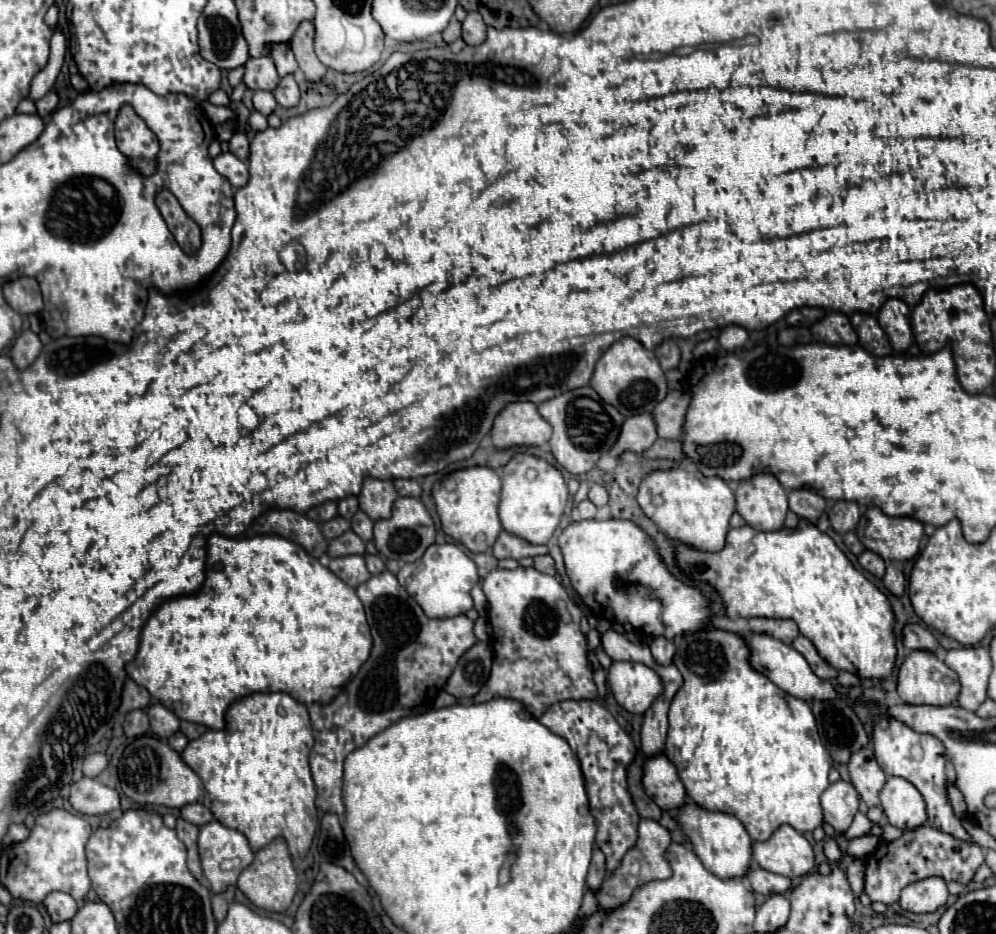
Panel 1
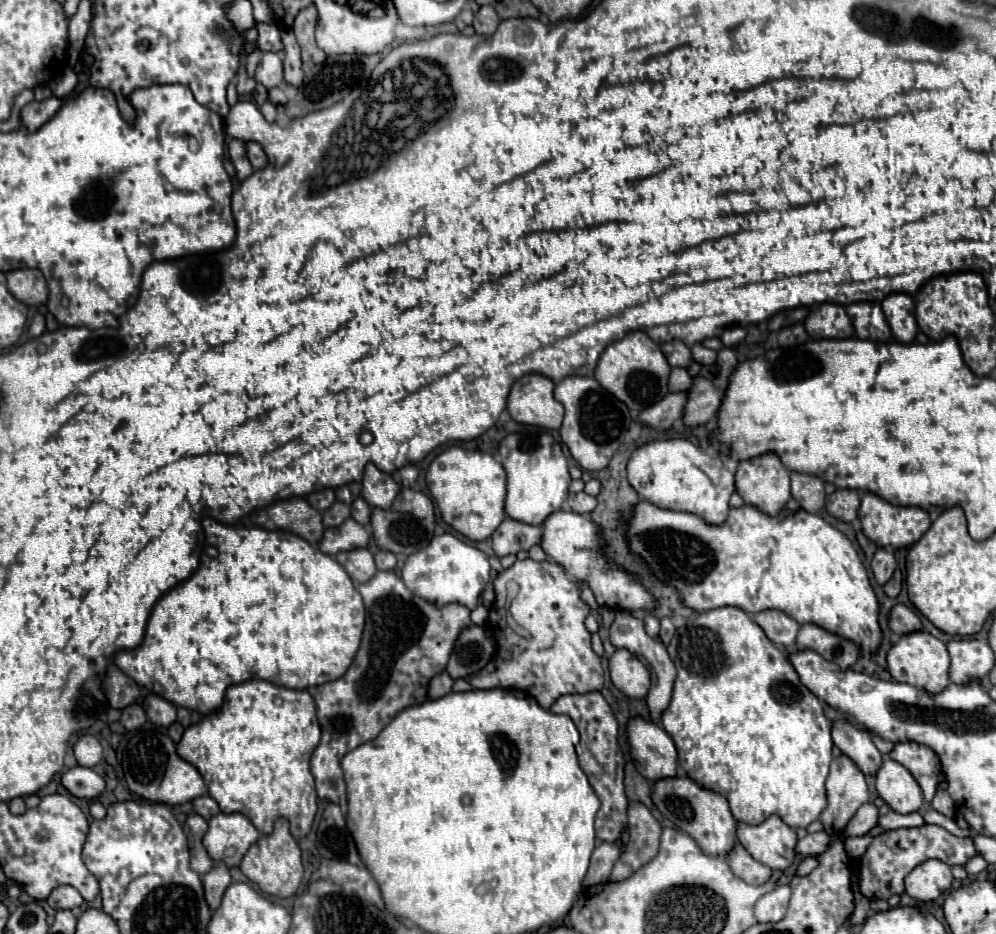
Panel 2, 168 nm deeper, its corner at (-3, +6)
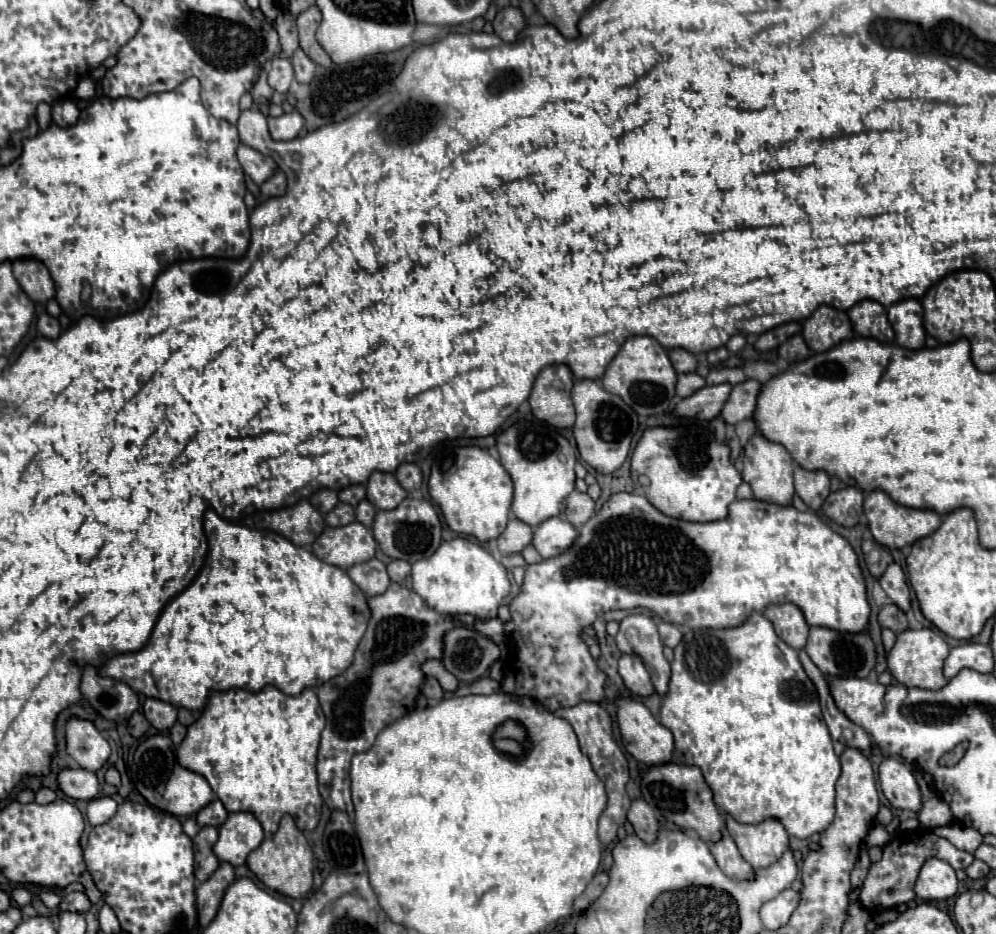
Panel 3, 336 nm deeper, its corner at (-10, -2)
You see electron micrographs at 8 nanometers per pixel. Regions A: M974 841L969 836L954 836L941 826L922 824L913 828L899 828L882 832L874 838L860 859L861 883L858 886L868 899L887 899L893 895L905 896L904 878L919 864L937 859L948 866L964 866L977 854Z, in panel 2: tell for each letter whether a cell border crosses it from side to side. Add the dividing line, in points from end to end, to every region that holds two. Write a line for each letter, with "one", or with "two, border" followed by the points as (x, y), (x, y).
A: one

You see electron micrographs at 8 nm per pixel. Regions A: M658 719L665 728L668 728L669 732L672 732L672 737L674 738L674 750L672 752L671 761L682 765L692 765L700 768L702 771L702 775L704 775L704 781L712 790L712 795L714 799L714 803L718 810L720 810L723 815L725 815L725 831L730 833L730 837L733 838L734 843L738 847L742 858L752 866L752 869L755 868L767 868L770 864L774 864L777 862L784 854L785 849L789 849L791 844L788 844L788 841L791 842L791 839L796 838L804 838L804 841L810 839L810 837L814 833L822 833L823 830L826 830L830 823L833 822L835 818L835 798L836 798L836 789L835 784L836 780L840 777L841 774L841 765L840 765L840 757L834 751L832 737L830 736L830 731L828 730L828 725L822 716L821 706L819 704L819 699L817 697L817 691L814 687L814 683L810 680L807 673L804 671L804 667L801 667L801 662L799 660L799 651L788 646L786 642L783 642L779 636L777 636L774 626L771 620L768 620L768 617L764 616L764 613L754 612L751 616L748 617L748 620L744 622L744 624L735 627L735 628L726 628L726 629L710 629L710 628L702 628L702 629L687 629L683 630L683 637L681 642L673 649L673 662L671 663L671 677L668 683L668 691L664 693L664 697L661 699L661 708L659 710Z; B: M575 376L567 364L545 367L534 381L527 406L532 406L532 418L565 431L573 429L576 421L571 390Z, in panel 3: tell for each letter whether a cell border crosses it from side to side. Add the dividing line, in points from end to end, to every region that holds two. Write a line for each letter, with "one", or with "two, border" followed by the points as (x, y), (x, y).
A: two, border (725, 815), (729, 814), (744, 823), (755, 823), (774, 817), (790, 839)
B: one

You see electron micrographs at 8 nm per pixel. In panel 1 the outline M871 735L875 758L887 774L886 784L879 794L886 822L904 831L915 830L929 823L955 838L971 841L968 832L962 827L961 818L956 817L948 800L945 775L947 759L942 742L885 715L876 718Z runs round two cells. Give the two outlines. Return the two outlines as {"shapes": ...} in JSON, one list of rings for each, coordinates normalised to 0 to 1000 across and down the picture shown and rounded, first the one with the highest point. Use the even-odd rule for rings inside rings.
{"shapes":[[[[886,767],[880,769],[874,786],[877,805],[882,819],[891,832],[902,831],[916,838],[926,850],[930,861],[931,881],[959,897],[975,900],[972,891],[966,885],[965,876],[960,875],[951,852],[949,830],[949,803],[946,794],[934,786],[922,785],[898,769]]],[[[902,831],[891,832],[883,850],[890,880],[908,890],[931,881],[930,861],[920,842]]]]}

